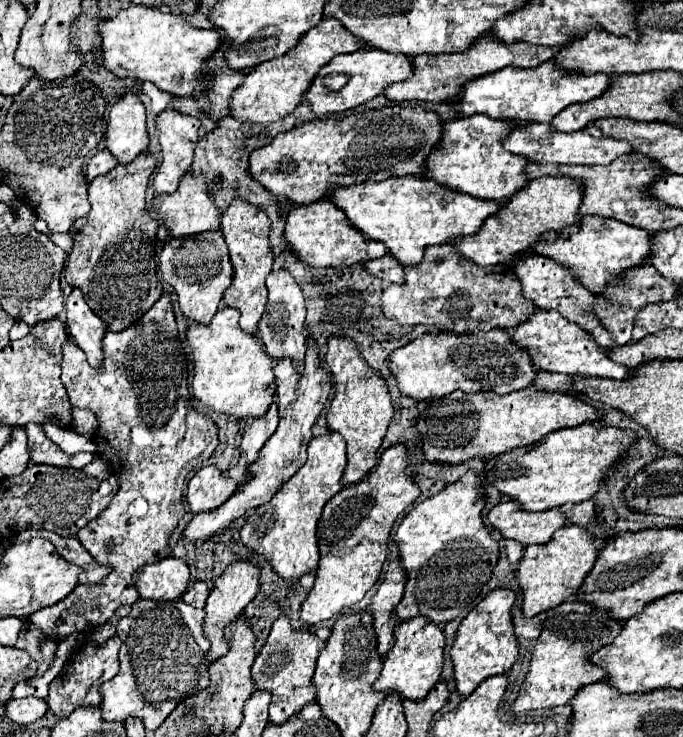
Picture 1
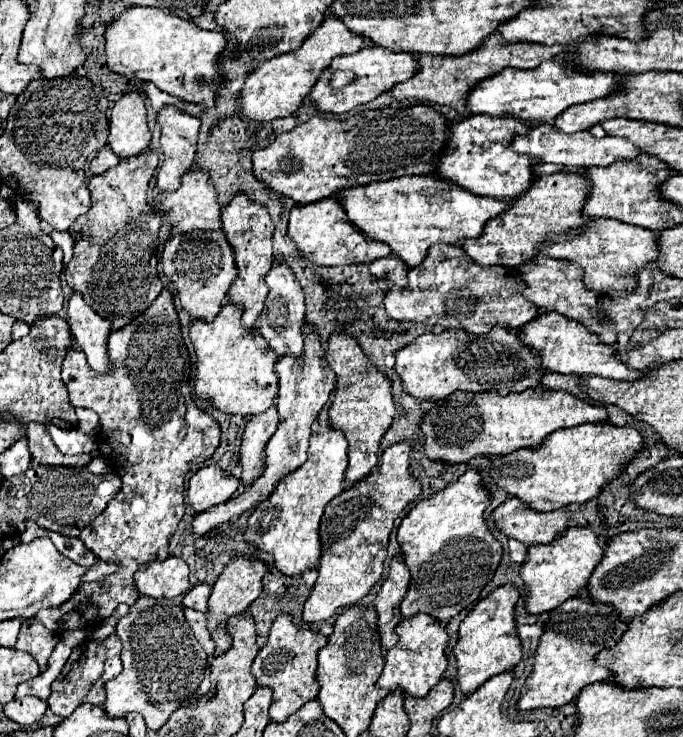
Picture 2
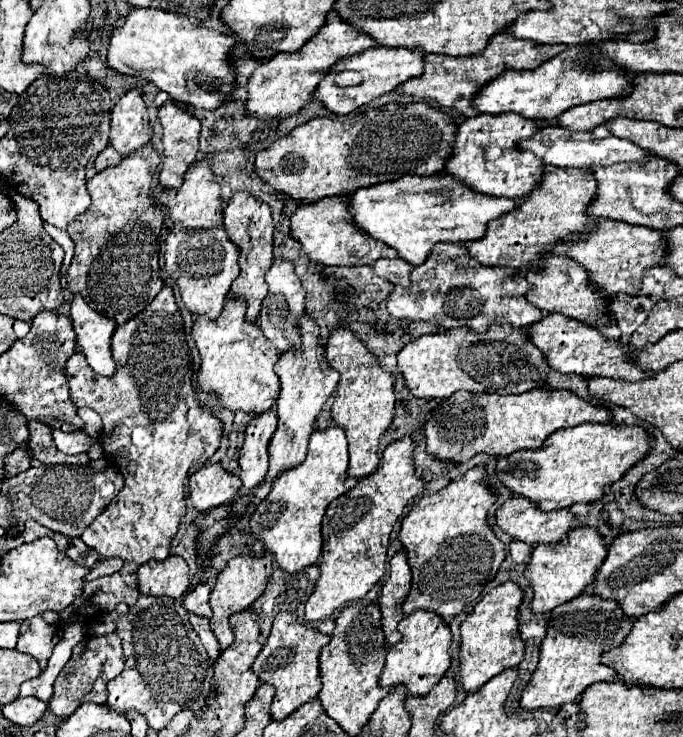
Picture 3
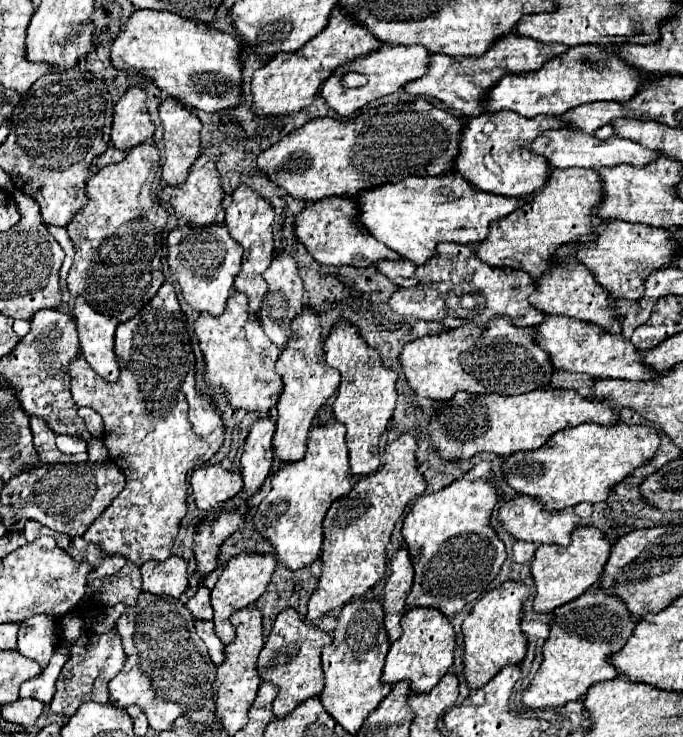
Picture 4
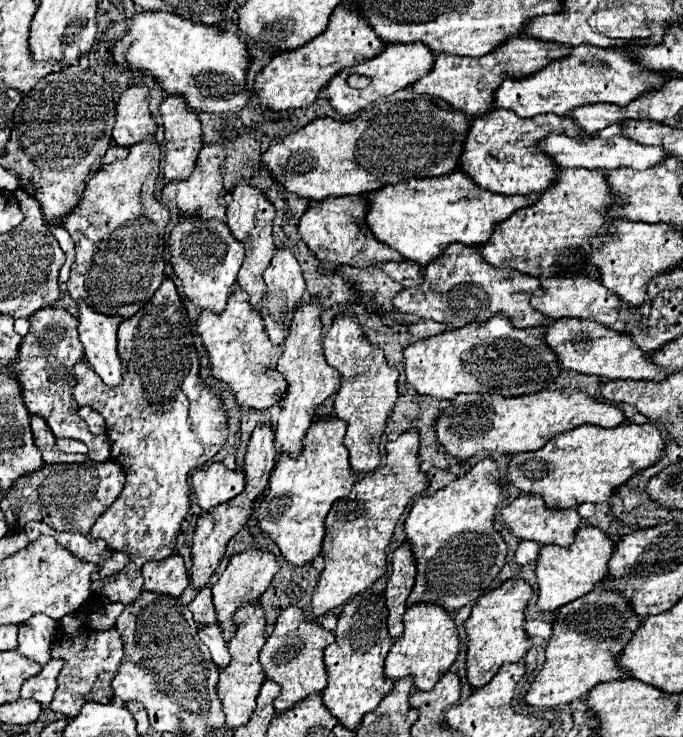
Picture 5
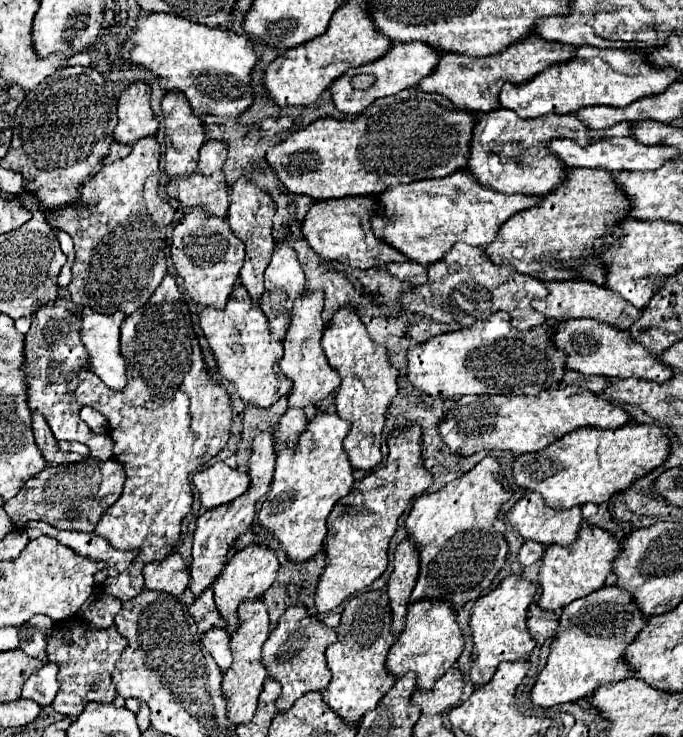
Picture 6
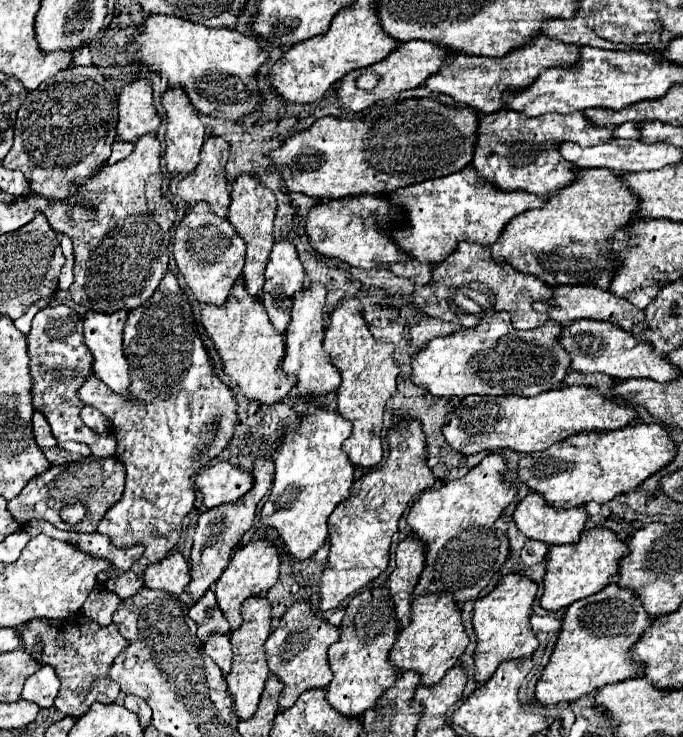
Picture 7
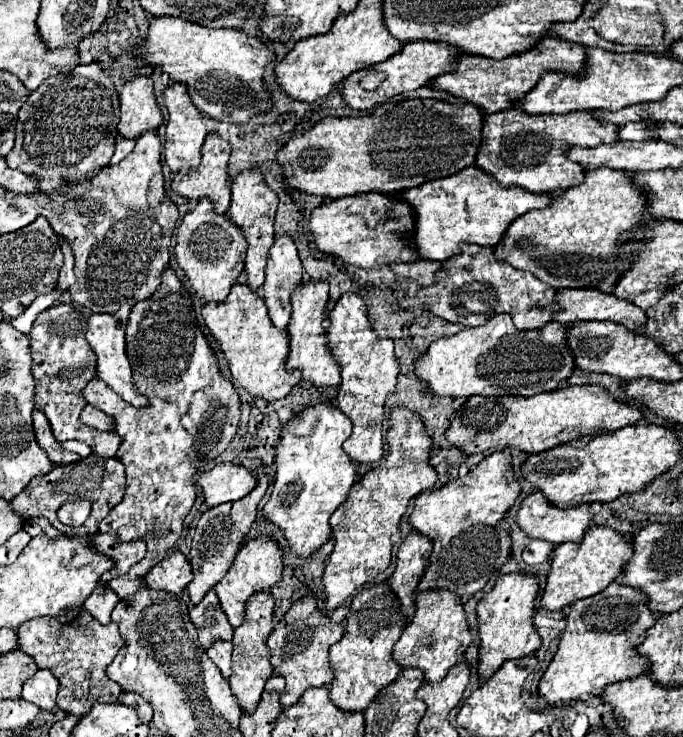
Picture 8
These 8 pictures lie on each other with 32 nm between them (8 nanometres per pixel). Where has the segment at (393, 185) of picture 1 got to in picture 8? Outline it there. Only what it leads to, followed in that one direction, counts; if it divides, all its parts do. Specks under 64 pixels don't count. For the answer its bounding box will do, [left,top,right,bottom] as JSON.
[402,168,552,262]

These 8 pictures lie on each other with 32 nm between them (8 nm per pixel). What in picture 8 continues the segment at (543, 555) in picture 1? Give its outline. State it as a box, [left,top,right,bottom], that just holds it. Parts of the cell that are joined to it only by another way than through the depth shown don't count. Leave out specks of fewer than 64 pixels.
[542,526,632,610]

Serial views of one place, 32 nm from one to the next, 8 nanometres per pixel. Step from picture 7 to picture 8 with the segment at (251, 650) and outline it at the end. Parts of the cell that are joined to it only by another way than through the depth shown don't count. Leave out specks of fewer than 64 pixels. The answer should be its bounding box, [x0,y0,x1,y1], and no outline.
[230,592,274,714]

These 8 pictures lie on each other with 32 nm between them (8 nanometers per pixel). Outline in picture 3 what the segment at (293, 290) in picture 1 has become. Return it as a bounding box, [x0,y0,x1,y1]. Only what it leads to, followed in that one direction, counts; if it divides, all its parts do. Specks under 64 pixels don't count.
[258,258,304,352]

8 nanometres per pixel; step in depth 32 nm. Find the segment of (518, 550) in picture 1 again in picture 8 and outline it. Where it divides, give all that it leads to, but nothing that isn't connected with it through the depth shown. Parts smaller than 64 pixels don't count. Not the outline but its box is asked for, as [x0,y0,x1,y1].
[522,540,554,566]

